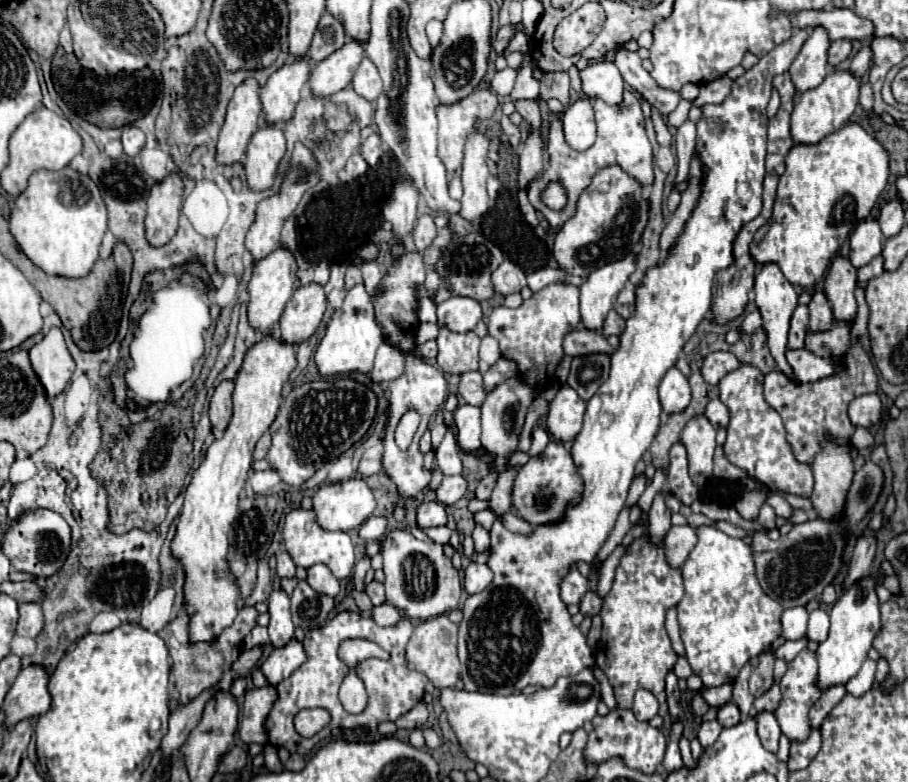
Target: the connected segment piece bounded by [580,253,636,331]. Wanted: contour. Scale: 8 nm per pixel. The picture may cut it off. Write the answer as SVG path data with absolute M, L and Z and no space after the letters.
M628 253L624 259L612 261L594 273L580 285L580 315L588 329L602 329L606 313L614 307L620 289L626 285L636 269L636 255Z

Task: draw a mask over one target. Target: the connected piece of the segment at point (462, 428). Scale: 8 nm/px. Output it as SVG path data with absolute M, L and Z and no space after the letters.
M460 405L454 411L454 421L458 429L458 445L466 453L480 451L480 419L478 407Z

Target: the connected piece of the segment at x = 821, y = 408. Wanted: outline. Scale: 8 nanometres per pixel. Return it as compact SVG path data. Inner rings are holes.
M834 319L828 331L806 335L806 349L818 353L820 357L846 357L846 369L834 373L834 377L824 377L814 383L794 383L784 379L782 373L768 373L764 379L764 399L776 409L786 427L786 441L794 449L794 457L800 463L812 465L814 455L822 451L822 441L832 439L838 445L848 445L854 433L854 425L848 419L848 403L860 393L874 393L878 389L878 377L862 341L852 339L852 323Z

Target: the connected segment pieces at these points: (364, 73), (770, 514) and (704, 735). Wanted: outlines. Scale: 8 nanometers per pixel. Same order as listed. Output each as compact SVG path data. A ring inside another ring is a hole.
M362 59L360 67L354 73L352 87L360 97L364 97L370 103L374 103L376 97L382 93L382 79L378 75L376 65L370 59Z
M768 503L762 505L760 515L758 515L758 521L760 521L766 529L774 529L774 527L776 527L776 513L774 513L774 509L772 509Z
M716 719L714 721L704 721L700 731L698 731L698 741L700 741L702 749L708 749L718 739L720 731L722 731L722 725Z

